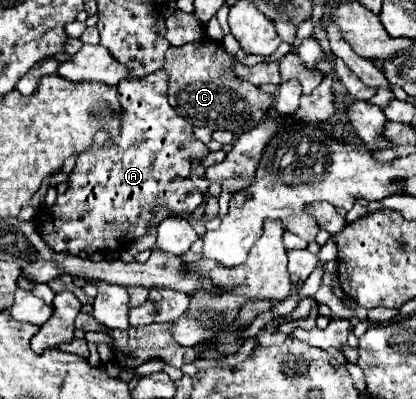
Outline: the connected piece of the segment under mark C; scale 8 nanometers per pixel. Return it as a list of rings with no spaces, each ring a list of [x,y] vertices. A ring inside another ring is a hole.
[[[208,37],[182,47],[170,47],[164,63],[164,71],[168,73],[168,103],[172,103],[178,115],[190,117],[194,127],[228,129],[234,135],[252,129],[272,107],[274,95],[262,93],[252,83],[240,83],[240,79],[232,77],[228,71],[230,67],[232,57],[226,53],[222,43],[216,43]]]

